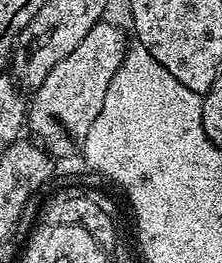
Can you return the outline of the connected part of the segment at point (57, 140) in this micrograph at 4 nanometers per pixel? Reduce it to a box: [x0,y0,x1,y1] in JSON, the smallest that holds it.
[27,20,126,159]

